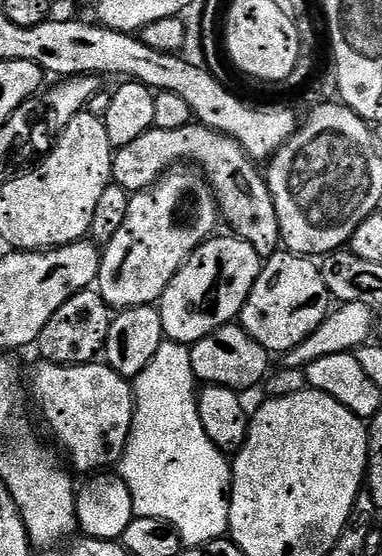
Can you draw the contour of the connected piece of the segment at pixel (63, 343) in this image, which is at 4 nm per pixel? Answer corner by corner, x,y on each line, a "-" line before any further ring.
95,287
74,294
74,298
62,302
62,306
58,306
54,313
54,318
46,322
38,341
39,359
49,364
66,366
93,363
104,351
113,315
113,309
109,308

